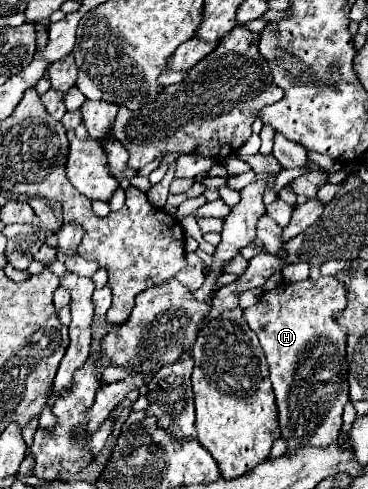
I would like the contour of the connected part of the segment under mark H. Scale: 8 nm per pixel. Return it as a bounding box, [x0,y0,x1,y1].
[243,277,349,449]

